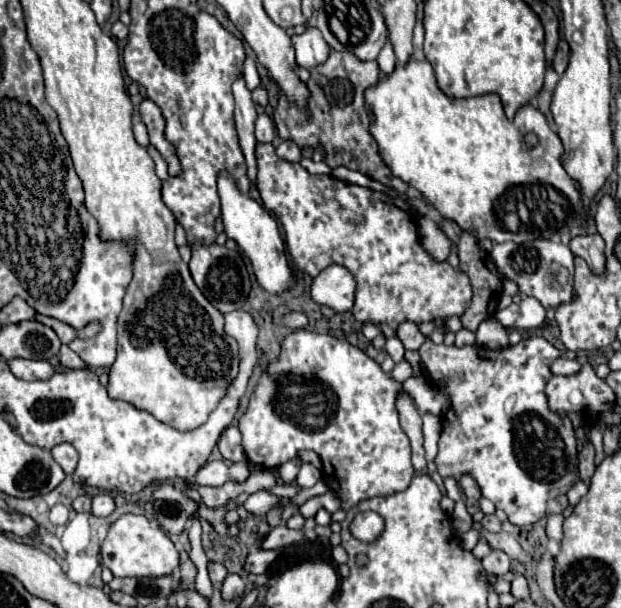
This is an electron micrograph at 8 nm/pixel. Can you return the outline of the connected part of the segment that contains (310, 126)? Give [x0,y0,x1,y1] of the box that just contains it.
[272,51,408,193]

